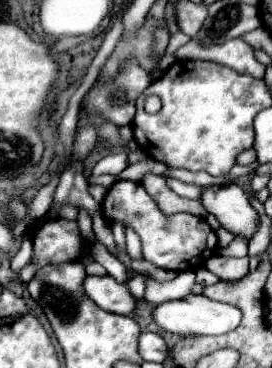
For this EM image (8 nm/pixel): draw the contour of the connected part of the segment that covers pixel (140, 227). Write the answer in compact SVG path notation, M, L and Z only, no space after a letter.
M117 180L102 203L102 214L108 221L119 220L129 224L141 238L143 258L165 270L197 270L203 266L201 262L205 262L215 254L213 250L217 250L217 236L205 220L191 214L165 216L139 182Z

